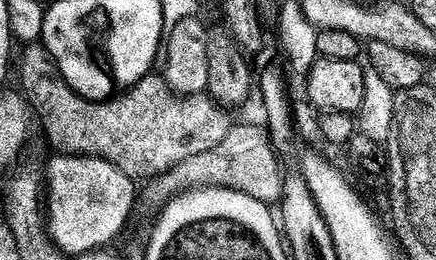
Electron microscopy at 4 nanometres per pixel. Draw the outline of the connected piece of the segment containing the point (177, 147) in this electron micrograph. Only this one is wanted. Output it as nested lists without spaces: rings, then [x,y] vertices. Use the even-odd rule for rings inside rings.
[[[30,45],[25,48],[26,52],[22,55],[22,88],[20,88],[21,94],[29,103],[29,107],[34,111],[37,116],[37,122],[40,124],[41,130],[46,130],[46,139],[55,147],[55,152],[64,155],[80,155],[87,159],[103,159],[108,161],[112,165],[116,165],[116,169],[120,169],[125,175],[129,175],[131,179],[135,181],[154,181],[158,178],[157,175],[162,175],[165,171],[170,171],[173,167],[178,167],[185,164],[192,159],[198,159],[202,155],[207,155],[209,151],[215,151],[230,133],[232,126],[232,120],[229,119],[227,112],[223,110],[213,99],[207,97],[205,94],[192,95],[183,98],[181,102],[175,100],[172,96],[172,92],[169,86],[167,86],[165,78],[161,74],[151,73],[146,76],[145,79],[141,79],[135,87],[129,88],[125,93],[119,94],[117,97],[105,102],[105,103],[91,103],[90,100],[84,98],[83,95],[77,95],[74,90],[68,85],[68,81],[60,73],[60,69],[54,63],[54,58],[48,53],[48,49],[45,45]]]

